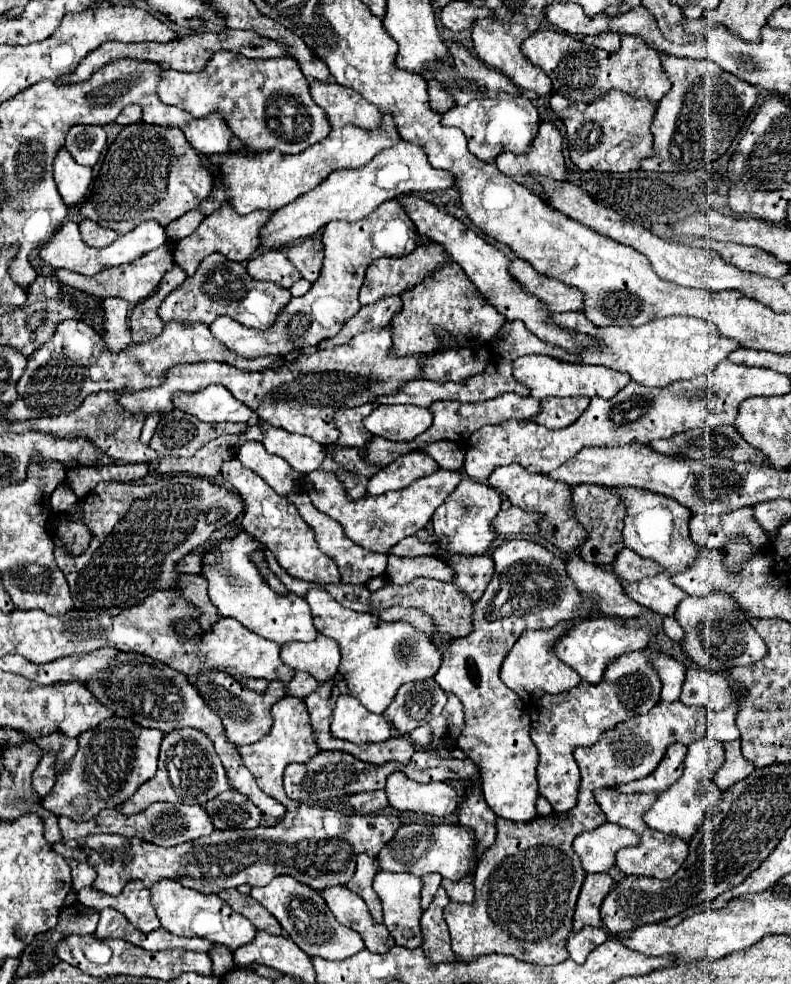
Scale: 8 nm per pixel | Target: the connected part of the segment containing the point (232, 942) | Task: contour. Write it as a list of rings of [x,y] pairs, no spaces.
[[[161,880],[151,888],[151,896],[161,926],[177,936],[207,938],[227,946],[229,950],[237,950],[239,946],[245,946],[255,940],[257,928],[253,928],[253,924],[245,916],[237,914],[227,902],[217,898],[217,894],[199,894],[173,880]]]

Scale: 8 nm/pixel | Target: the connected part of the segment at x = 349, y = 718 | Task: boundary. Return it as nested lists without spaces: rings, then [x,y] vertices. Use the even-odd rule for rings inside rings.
[[[341,694],[333,710],[331,734],[349,742],[383,742],[391,738],[391,726],[383,714],[373,714],[353,696]]]

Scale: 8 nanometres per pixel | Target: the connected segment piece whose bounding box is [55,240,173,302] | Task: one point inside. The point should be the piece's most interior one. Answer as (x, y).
(138, 280)

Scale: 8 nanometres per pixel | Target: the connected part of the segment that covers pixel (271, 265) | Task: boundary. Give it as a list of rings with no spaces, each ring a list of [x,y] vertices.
[[[267,250],[261,256],[249,260],[247,272],[257,280],[271,280],[285,288],[291,288],[291,284],[301,278],[299,270],[289,262],[289,258],[281,250]]]

